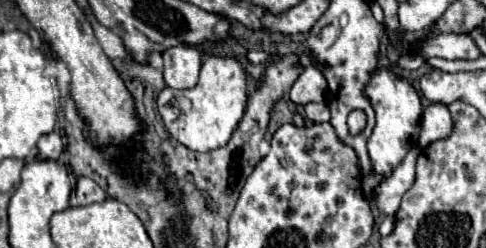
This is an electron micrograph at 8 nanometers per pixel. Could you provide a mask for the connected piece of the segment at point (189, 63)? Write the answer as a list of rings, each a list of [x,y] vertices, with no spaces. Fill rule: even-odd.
[[[170,47],[164,57],[164,81],[174,89],[190,89],[198,83],[202,53],[194,47]]]

